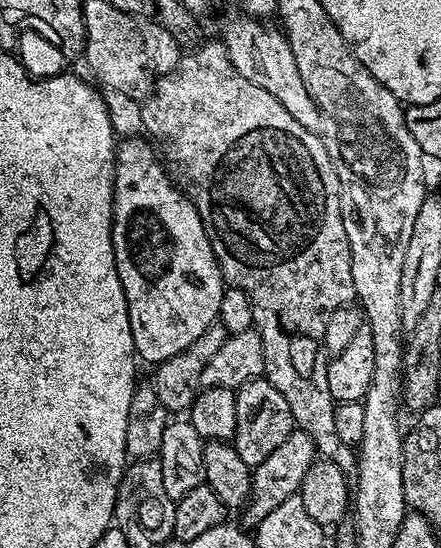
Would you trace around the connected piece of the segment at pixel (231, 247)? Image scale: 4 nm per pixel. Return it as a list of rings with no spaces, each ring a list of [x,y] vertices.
[[[206,40],[189,52],[183,53],[178,60],[178,66],[172,74],[163,74],[162,79],[154,85],[154,93],[142,102],[142,128],[148,135],[149,141],[156,147],[161,161],[166,167],[175,186],[190,199],[190,203],[198,210],[200,220],[204,224],[204,232],[212,244],[212,252],[216,256],[218,266],[222,270],[222,280],[227,287],[240,288],[248,296],[252,304],[254,317],[253,329],[257,330],[264,344],[264,377],[288,400],[288,408],[292,408],[295,427],[308,432],[314,441],[317,453],[325,461],[335,462],[347,476],[358,473],[358,456],[351,447],[345,446],[336,436],[336,405],[332,392],[328,392],[327,355],[322,347],[324,328],[328,324],[328,316],[336,312],[336,308],[349,306],[355,301],[354,285],[352,284],[352,264],[350,263],[350,245],[348,244],[348,225],[342,219],[342,193],[344,187],[338,181],[338,173],[326,151],[325,141],[318,134],[308,132],[304,124],[299,124],[272,92],[264,92],[260,84],[252,84],[252,80],[244,80],[240,72],[232,64],[225,46],[221,41]]]

